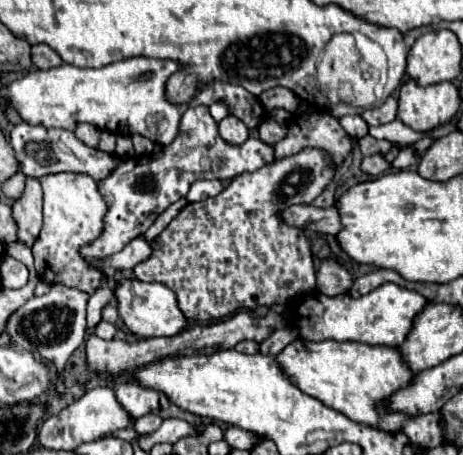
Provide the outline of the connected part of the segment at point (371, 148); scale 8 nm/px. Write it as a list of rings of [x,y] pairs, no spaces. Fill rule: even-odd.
[[[365,135],[365,137],[359,139],[359,149],[367,157],[367,155],[375,155],[375,153],[387,153],[391,149],[391,143],[385,141],[385,139],[379,141],[379,139],[371,137],[371,135]]]

